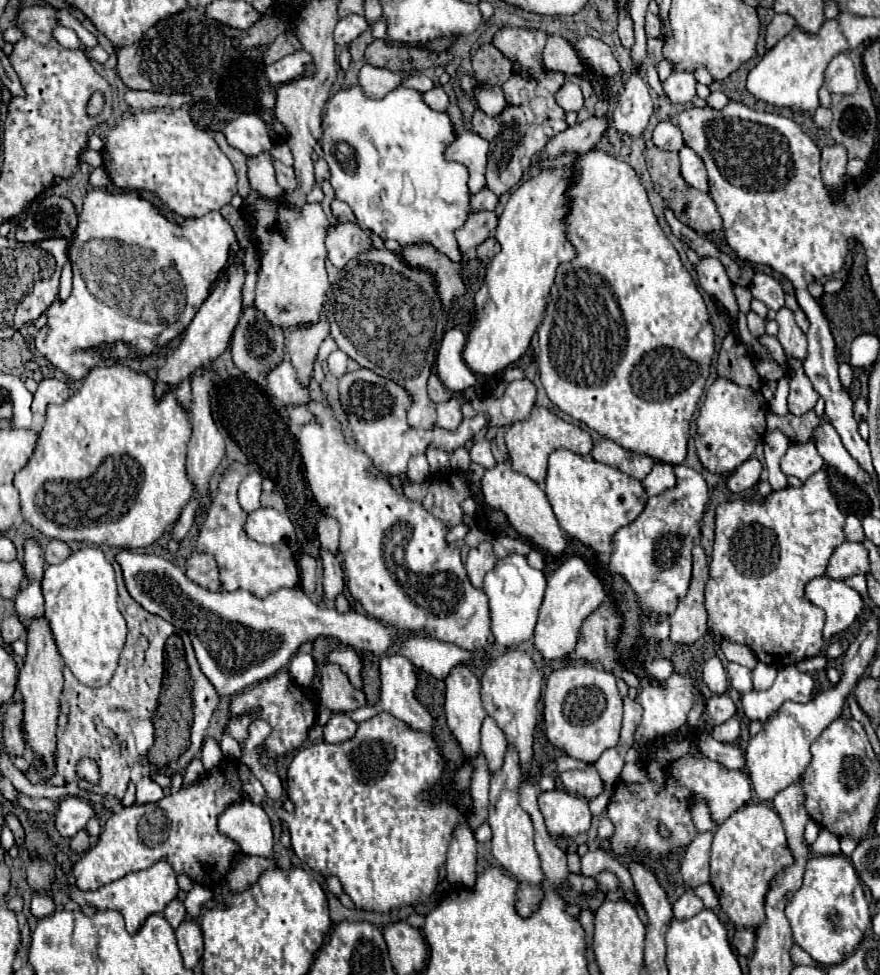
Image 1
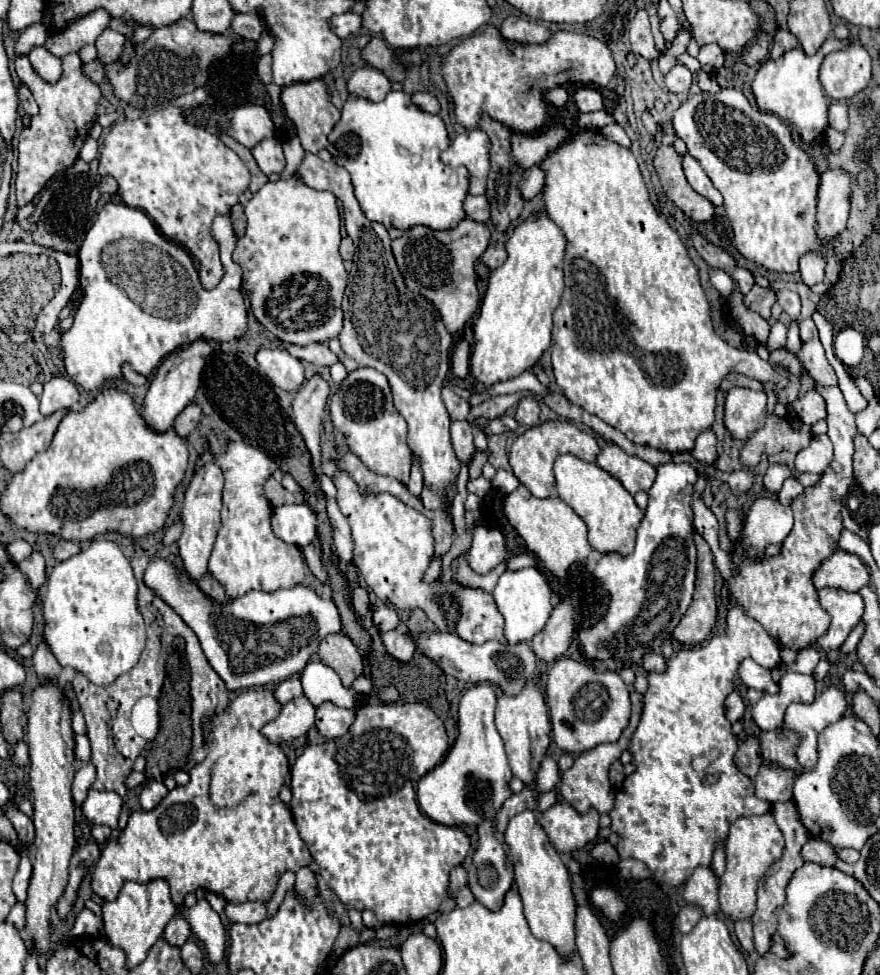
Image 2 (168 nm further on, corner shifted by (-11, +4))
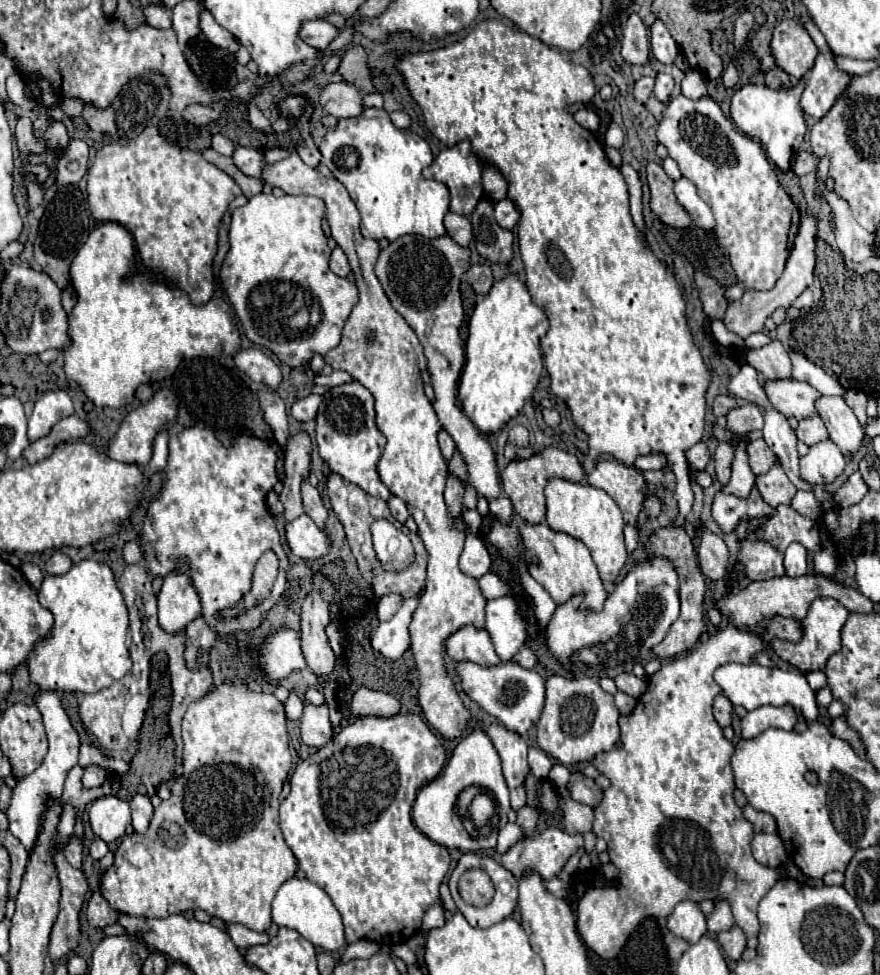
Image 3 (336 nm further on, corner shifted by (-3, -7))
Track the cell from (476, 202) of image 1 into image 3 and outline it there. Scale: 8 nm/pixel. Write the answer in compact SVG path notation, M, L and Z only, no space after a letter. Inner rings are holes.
M448 213L444 217L444 227L446 227L446 235L452 237L458 245L468 247L468 243L472 241L472 225L466 217L456 215L456 213Z

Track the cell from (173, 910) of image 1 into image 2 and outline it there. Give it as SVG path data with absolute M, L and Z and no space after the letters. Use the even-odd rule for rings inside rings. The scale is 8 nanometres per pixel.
M178 912L168 922L168 926L164 930L164 938L174 946L182 946L190 936L192 936L192 930L188 928L188 920L184 920L184 916L180 916L180 912Z

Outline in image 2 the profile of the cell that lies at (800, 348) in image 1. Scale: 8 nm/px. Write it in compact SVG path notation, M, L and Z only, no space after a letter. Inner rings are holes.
M808 340L802 342L800 346L800 360L804 362L804 366L808 368L810 376L818 382L818 384L836 384L836 374L832 370L832 366L828 364L826 356L824 356L824 348L820 344L820 340Z

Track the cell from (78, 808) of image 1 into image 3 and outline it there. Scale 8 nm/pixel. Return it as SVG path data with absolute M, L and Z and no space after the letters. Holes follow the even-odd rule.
M118 797L96 799L88 807L88 819L92 831L106 843L112 843L126 835L126 827L130 825L130 805Z

